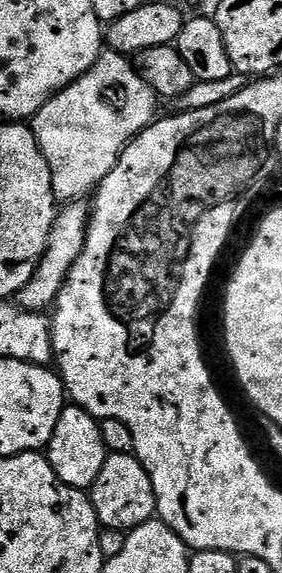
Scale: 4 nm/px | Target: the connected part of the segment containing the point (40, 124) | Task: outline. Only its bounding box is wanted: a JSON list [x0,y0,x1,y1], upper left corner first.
[32,51,160,203]

